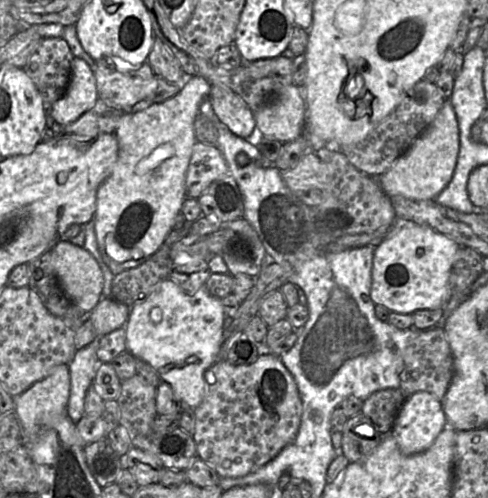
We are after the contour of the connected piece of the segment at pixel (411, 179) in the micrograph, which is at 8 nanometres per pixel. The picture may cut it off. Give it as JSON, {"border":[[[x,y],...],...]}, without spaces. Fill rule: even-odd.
{"border":[[[447,98],[434,120],[410,148],[376,179],[388,196],[400,195],[412,200],[434,199],[451,181],[459,150],[459,124],[453,104]]]}

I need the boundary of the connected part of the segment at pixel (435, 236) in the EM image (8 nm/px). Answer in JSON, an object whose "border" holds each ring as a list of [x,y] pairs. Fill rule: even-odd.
{"border":[[[398,219],[398,225],[394,222],[394,227],[396,229],[374,251],[370,292],[372,301],[400,314],[443,308],[450,300],[450,273],[461,246],[426,225]]]}

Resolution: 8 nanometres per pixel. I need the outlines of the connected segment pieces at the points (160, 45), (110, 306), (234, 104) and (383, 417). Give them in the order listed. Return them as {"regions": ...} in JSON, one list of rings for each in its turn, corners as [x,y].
{"regions":[[[[154,38],[147,62],[156,76],[178,85],[180,89],[187,82],[189,75],[181,69],[168,47],[158,38]]],[[[111,296],[102,297],[91,311],[91,320],[97,338],[116,329],[125,328],[130,315],[130,307],[117,302]]],[[[211,85],[206,99],[219,121],[234,135],[248,139],[255,128],[254,114],[247,104],[235,93],[224,86]]],[[[400,388],[379,390],[363,401],[361,413],[371,420],[377,434],[389,434],[406,398]]]]}

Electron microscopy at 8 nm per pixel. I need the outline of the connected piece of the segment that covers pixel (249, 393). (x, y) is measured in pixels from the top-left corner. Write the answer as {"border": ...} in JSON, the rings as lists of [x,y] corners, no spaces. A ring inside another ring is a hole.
{"border":[[[260,354],[255,362],[248,365],[233,365],[221,360],[211,365],[205,375],[205,394],[201,404],[195,408],[195,431],[192,437],[196,446],[197,457],[211,466],[219,477],[236,478],[245,476],[271,461],[283,448],[292,443],[297,436],[303,411],[302,400],[294,376],[283,365],[280,357],[273,354]]]}

